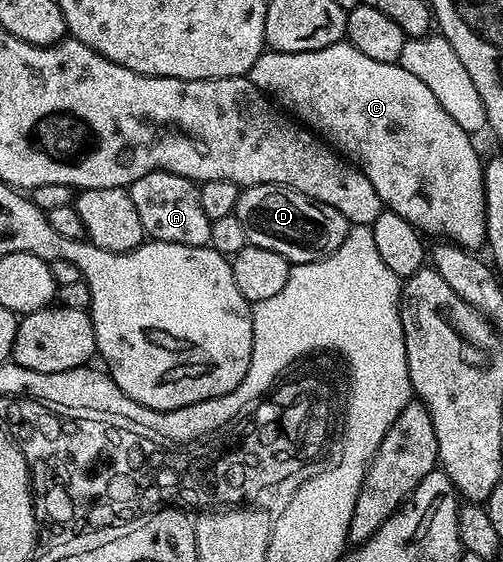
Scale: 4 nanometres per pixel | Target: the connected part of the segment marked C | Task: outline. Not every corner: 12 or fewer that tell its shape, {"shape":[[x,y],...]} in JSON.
{"shape":[[348,42],[248,80],[367,174],[382,205],[486,243],[474,137]]}

